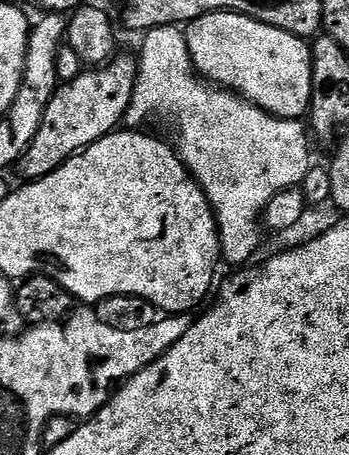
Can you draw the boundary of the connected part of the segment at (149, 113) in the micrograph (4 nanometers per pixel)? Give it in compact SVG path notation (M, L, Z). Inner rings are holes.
M181 26L153 27L141 39L142 55L137 56L138 80L130 107L126 111L125 122L134 129L141 128L145 119L171 119L174 122L174 127L178 130L176 150L191 175L202 186L202 191L214 210L214 219L218 223L218 240L222 246L221 258L225 262L227 259L231 268L241 268L253 260L250 258L257 253L258 246L262 243L264 231L259 219L268 201L272 201L272 197L276 197L276 193L284 189L299 186L308 173L311 159L310 147L306 144L307 128L297 119L281 119L269 115L237 91L223 89L203 79L194 70Z

